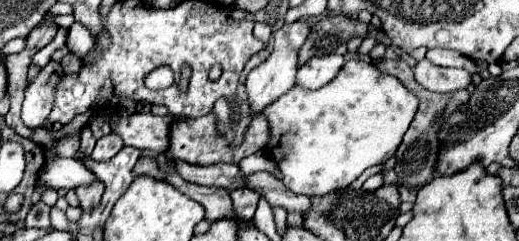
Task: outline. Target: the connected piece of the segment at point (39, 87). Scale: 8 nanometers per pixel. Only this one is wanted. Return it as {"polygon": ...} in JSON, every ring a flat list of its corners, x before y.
{"polygon":[[50,61,28,85,22,105,22,121,30,131,40,129,48,119,54,103,54,87,60,75,62,75,62,65]]}

